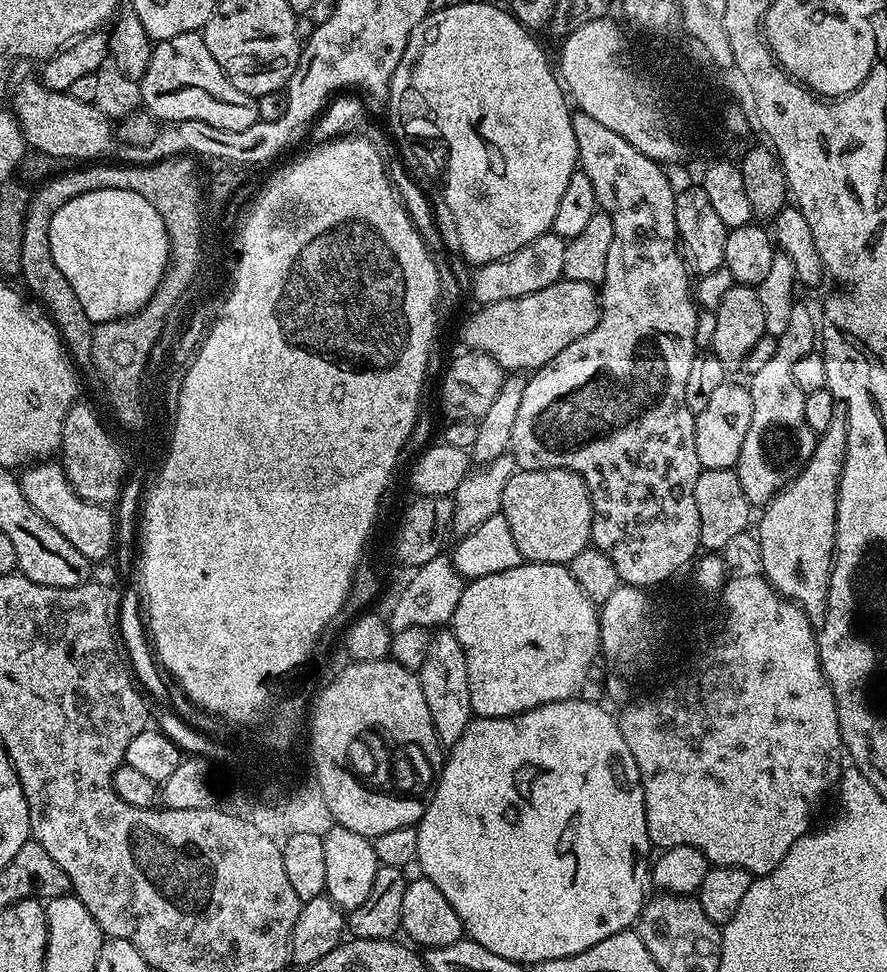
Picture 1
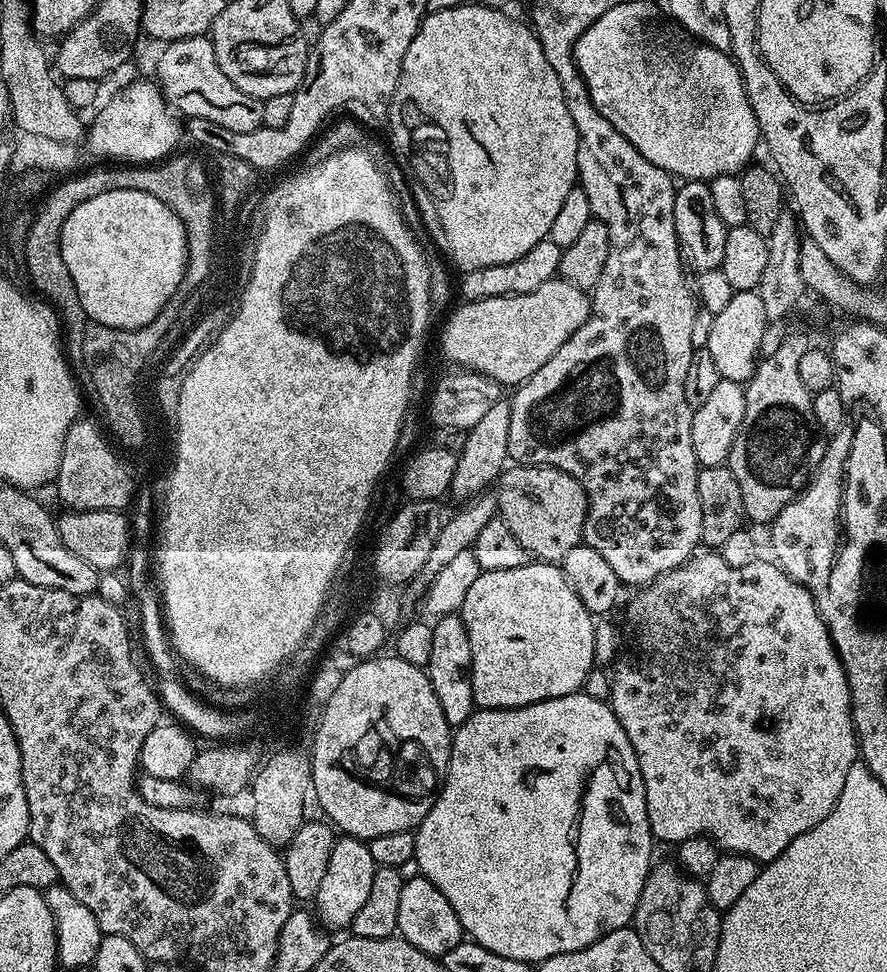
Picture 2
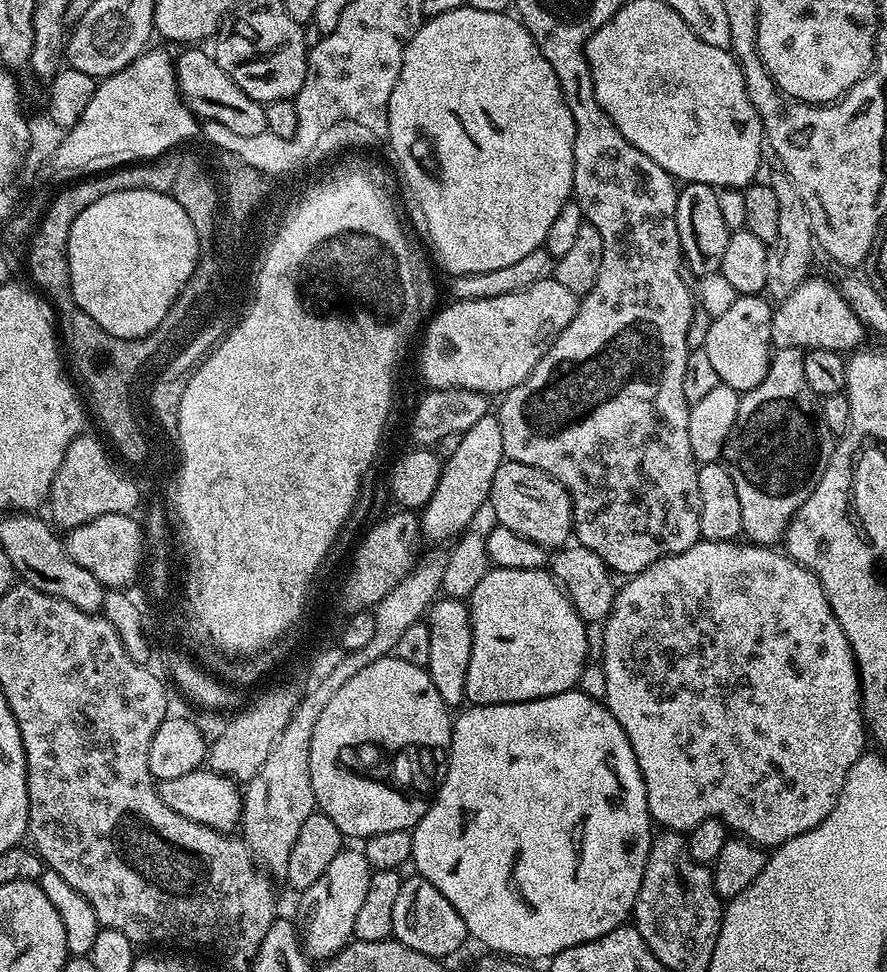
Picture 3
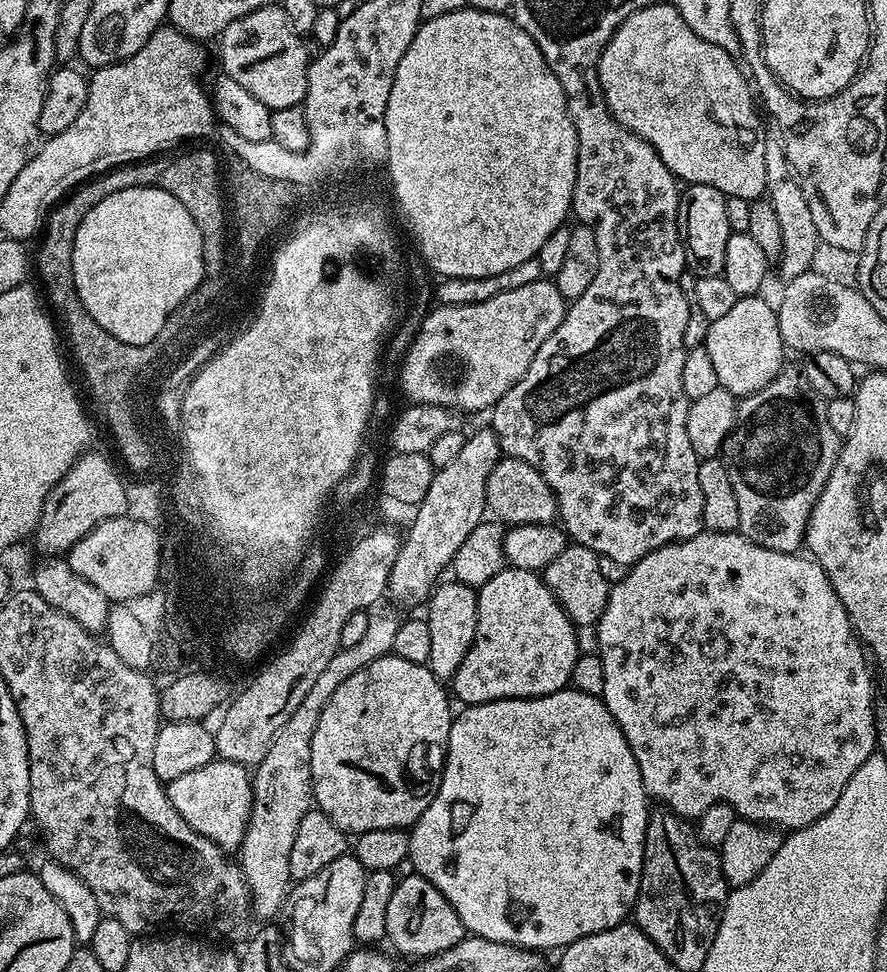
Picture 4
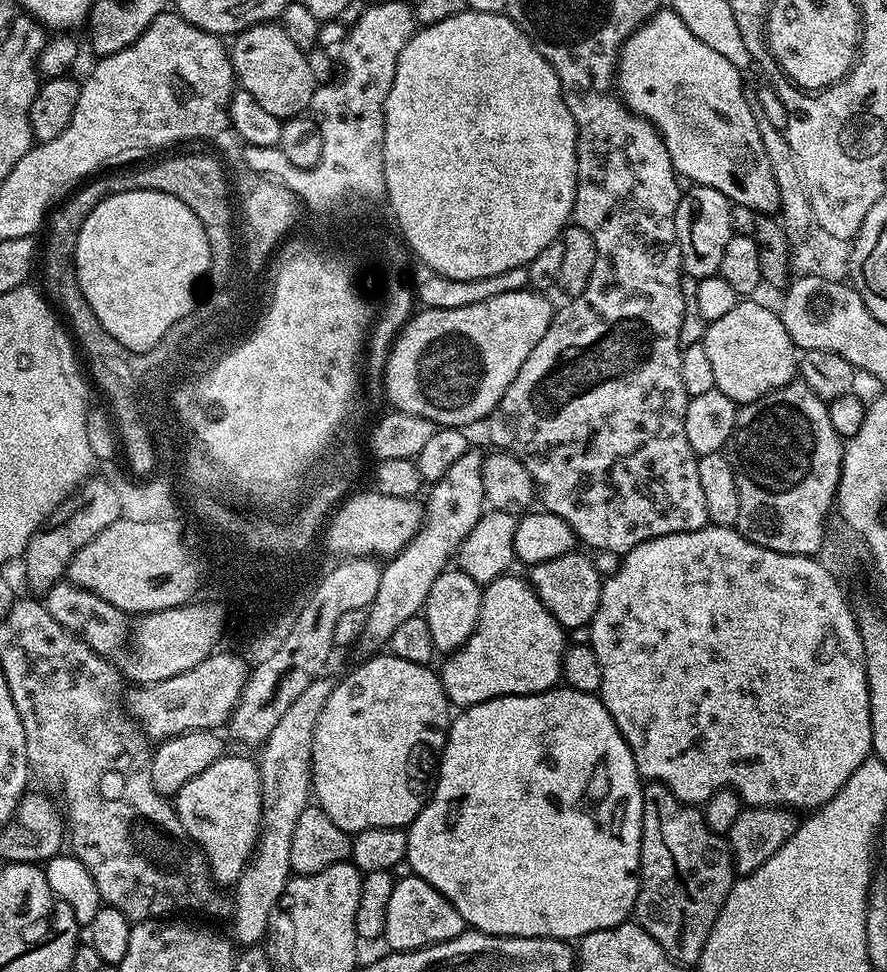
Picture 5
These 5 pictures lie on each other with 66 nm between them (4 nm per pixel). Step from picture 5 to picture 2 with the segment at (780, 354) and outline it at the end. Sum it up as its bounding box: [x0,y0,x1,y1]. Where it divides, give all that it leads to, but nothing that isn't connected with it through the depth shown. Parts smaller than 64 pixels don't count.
[706,290,769,384]

